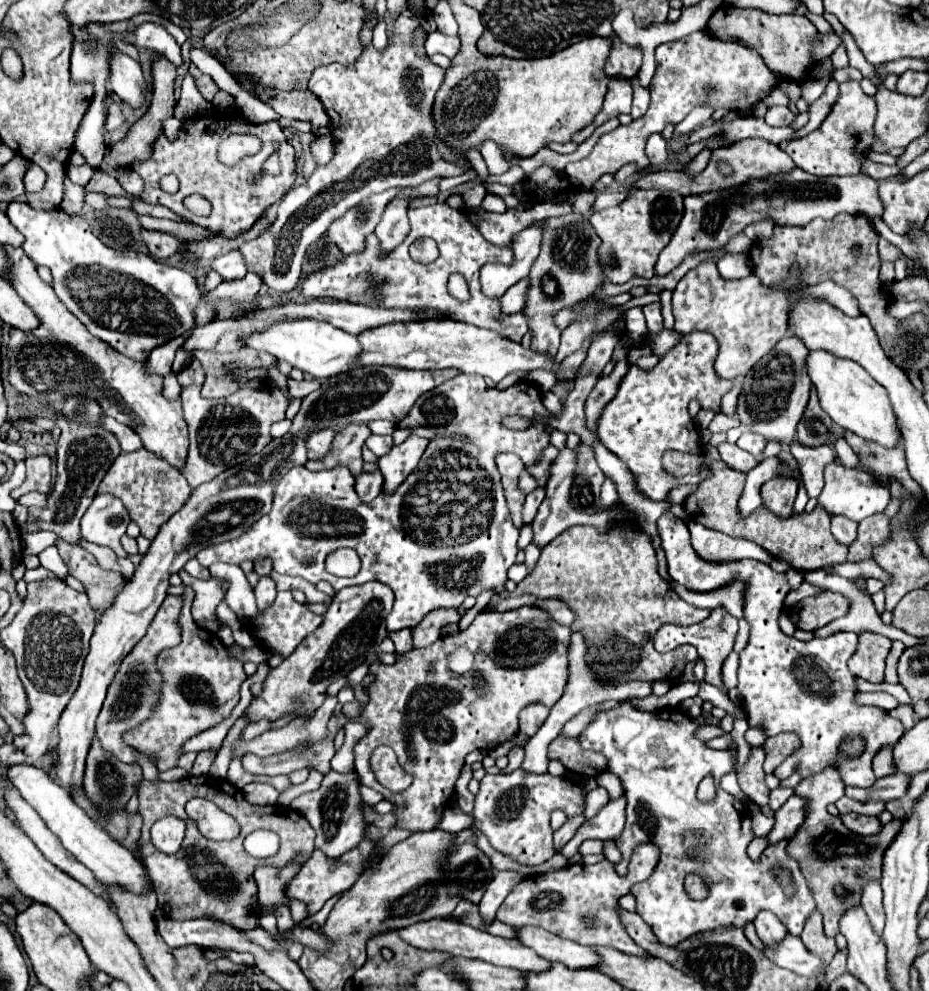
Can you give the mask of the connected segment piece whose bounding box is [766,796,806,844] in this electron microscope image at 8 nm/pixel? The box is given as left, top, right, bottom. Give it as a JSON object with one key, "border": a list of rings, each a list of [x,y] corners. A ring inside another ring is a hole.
{"border":[[[792,796],[776,814],[776,824],[770,830],[770,834],[766,836],[770,844],[776,844],[780,840],[788,840],[794,836],[794,832],[802,826],[804,818],[806,818],[806,804],[802,798]]]}

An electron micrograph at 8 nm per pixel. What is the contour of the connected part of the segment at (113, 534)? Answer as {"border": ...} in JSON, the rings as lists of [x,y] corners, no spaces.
{"border":[[[98,494],[80,522],[80,534],[88,542],[108,546],[120,558],[128,554],[120,544],[120,538],[126,532],[130,516],[122,502],[112,494]]]}

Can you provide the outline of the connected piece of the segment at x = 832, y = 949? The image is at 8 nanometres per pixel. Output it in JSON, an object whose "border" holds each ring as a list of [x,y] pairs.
{"border":[[[814,910],[810,914],[810,918],[806,920],[806,926],[800,934],[800,939],[814,956],[820,956],[824,960],[826,966],[832,962],[832,958],[836,954],[836,942],[834,942],[834,938],[824,936],[824,932],[822,932],[822,914],[818,910]]]}

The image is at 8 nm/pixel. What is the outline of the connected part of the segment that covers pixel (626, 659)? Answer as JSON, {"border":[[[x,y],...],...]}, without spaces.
{"border":[[[616,522],[608,532],[600,532],[594,526],[572,526],[560,536],[556,536],[550,544],[542,548],[542,554],[534,566],[534,570],[516,586],[514,592],[506,592],[504,596],[520,596],[534,594],[538,598],[558,598],[564,600],[574,612],[576,622],[570,626],[572,630],[580,630],[588,642],[588,664],[594,672],[604,680],[626,682],[626,680],[666,680],[676,682],[688,662],[696,662],[696,648],[685,644],[676,650],[660,654],[652,646],[652,636],[660,624],[696,624],[702,622],[710,612],[704,608],[694,608],[686,604],[672,586],[660,578],[656,568],[656,552],[644,538],[638,538],[636,522]]]}

